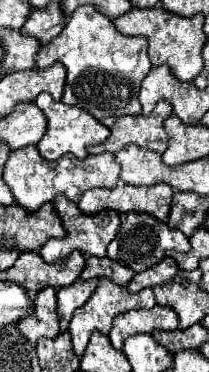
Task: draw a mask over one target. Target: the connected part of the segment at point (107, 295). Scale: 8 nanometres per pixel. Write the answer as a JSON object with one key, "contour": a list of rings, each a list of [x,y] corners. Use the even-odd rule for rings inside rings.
{"contour":[[[102,277],[102,279],[100,279],[100,285],[98,285],[98,289],[92,293],[90,301],[88,301],[86,305],[82,305],[82,307],[74,313],[74,317],[72,317],[72,321],[70,321],[68,331],[70,331],[70,335],[72,335],[74,351],[76,351],[78,355],[84,353],[92,331],[100,331],[100,333],[106,335],[106,333],[110,331],[112,319],[114,319],[116,315],[120,315],[120,313],[124,313],[124,311],[130,311],[130,309],[150,309],[150,307],[154,307],[154,305],[156,305],[156,301],[154,301],[152,289],[142,289],[142,291],[138,291],[138,293],[130,293],[126,287],[116,285],[114,281]]]}

